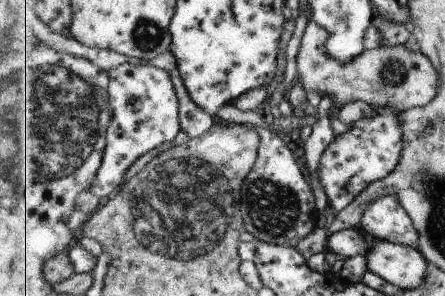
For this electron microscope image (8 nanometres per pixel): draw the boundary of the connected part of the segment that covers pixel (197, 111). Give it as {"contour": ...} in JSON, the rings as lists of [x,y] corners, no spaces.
{"contour":[[[174,75],[175,89],[178,91],[179,101],[181,102],[180,108],[180,124],[181,129],[189,135],[189,137],[201,137],[207,133],[213,125],[215,119],[209,113],[205,113],[197,103],[191,99],[187,87],[185,87],[185,80],[181,79],[180,75]]]}

